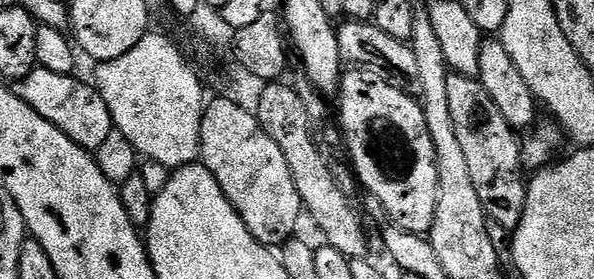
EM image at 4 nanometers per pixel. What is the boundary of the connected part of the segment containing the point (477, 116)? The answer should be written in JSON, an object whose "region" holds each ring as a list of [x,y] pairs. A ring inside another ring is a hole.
{"region":[[[449,75],[446,82],[446,99],[450,102],[450,119],[454,121],[454,134],[458,134],[458,142],[462,146],[462,154],[466,158],[466,167],[470,169],[470,179],[474,181],[474,191],[478,193],[478,202],[482,202],[485,217],[493,225],[496,223],[500,228],[515,230],[522,222],[528,193],[526,169],[520,163],[522,144],[519,139],[516,141],[517,133],[506,122],[506,118],[502,118],[498,106],[494,106],[494,102],[490,102],[490,94],[486,94],[479,79],[470,76]]]}

